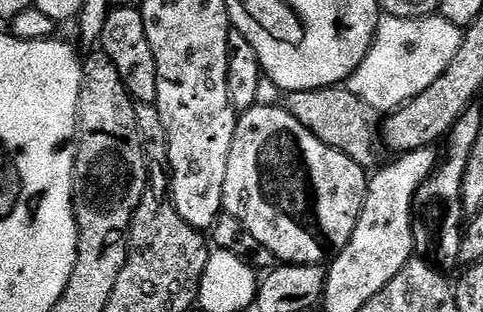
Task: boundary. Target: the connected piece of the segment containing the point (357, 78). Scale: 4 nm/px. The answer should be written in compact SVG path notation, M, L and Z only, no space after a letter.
M441 16L383 17L368 56L348 79L348 88L374 111L393 112L438 82L448 64L452 64L463 37L459 27L448 24Z

